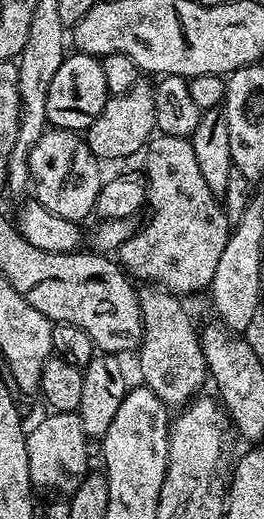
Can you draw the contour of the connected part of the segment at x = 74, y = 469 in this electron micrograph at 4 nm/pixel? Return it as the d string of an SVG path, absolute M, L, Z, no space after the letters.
M48 412L48 417L43 417L35 426L30 426L27 438L27 458L29 459L29 475L31 484L36 490L48 489L51 495L70 495L81 487L81 483L87 478L89 466L87 466L87 445L89 439L81 427L81 418L78 412L56 413Z

